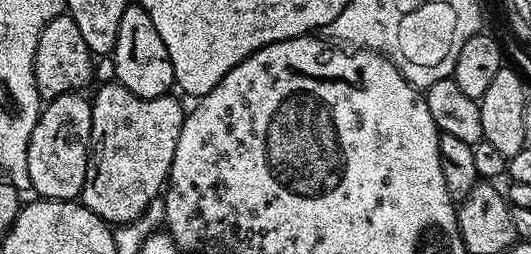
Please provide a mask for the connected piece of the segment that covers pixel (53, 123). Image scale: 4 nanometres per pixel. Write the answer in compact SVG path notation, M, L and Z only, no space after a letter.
M82 92L66 93L60 97L55 97L53 100L46 102L42 106L37 123L33 127L33 135L29 139L29 151L27 152L27 181L36 189L40 198L49 201L74 201L83 192L83 184L85 183L85 175L87 174L87 151L91 143L91 101L88 98L83 98Z

